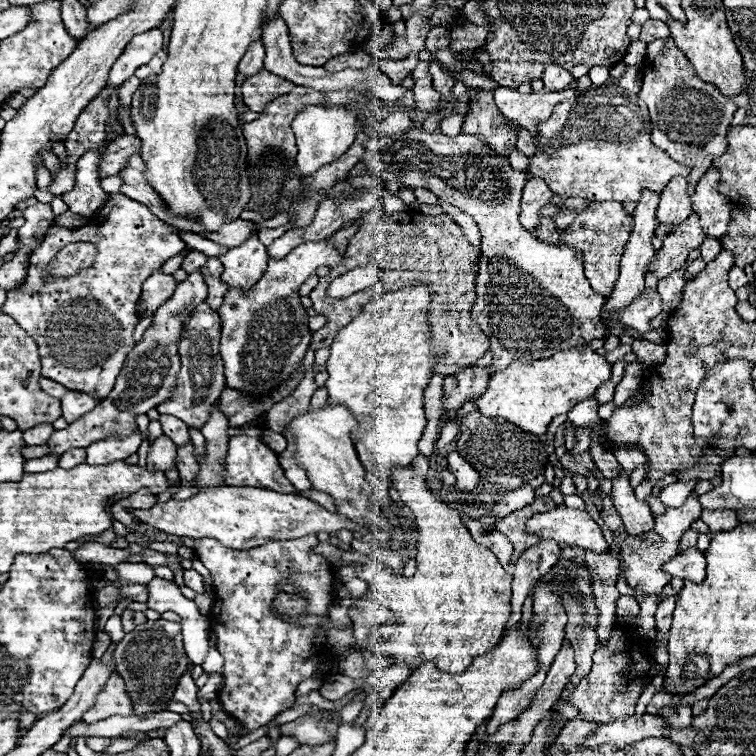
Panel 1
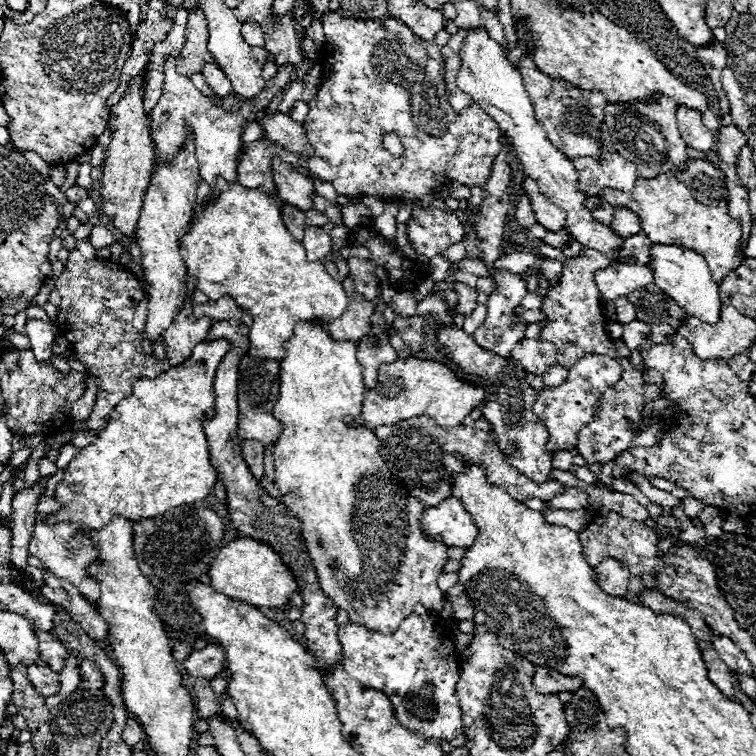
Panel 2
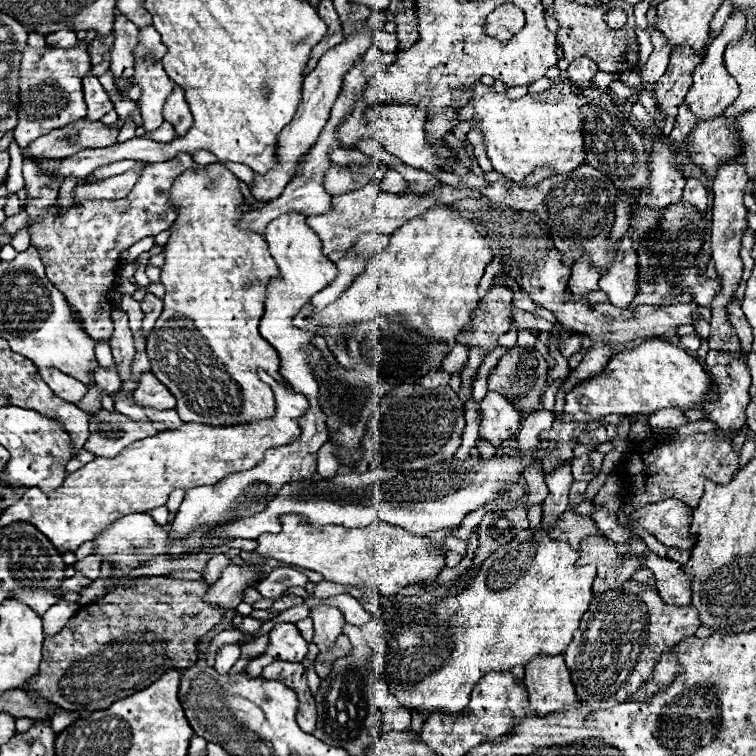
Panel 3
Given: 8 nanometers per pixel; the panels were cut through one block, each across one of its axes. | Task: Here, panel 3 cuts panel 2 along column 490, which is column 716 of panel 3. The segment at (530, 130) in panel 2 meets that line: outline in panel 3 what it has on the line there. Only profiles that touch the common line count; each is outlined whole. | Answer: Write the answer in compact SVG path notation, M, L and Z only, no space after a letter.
M734 14L728 18L728 22L724 24L720 36L716 40L712 40L712 44L706 48L706 56L704 60L696 66L694 70L694 84L692 88L688 90L686 94L686 104L690 108L690 112L698 118L698 120L710 120L710 118L716 118L720 116L730 104L734 104L734 100L738 98L740 90L738 90L738 84L736 80L726 72L724 68L724 60L722 60L722 54L726 50L726 46L734 40L740 40L746 32L746 18L742 14Z

